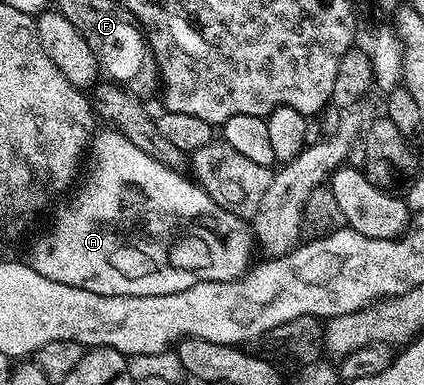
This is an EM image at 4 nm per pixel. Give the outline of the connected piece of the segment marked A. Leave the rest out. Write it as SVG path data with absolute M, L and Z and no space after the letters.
M99 129L89 143L78 191L76 186L65 199L67 202L55 212L54 223L35 240L29 265L40 276L56 280L56 284L84 288L100 296L164 296L184 292L192 284L242 277L252 262L251 227L247 223L245 226L243 219L231 210L220 208L197 181L186 179L183 173L145 155L119 129L108 129L111 130Z

